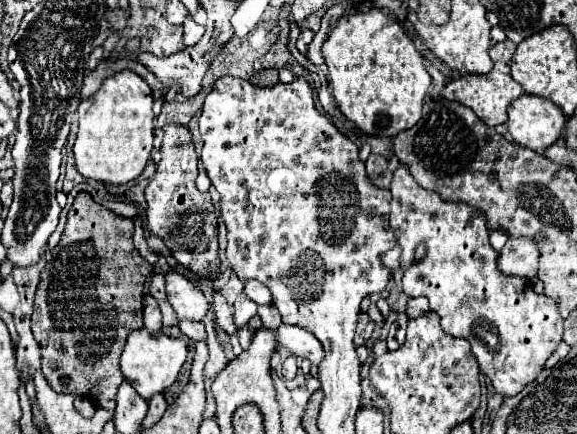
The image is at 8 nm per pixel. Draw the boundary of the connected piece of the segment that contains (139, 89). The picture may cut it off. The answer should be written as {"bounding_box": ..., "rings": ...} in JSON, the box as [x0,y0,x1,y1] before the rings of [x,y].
{"bounding_box":[74,70,154,184],"rings":[[[132,70],[106,78],[96,94],[78,108],[80,128],[74,142],[76,168],[84,178],[104,184],[126,184],[138,178],[150,160],[154,142],[152,90]]]}

